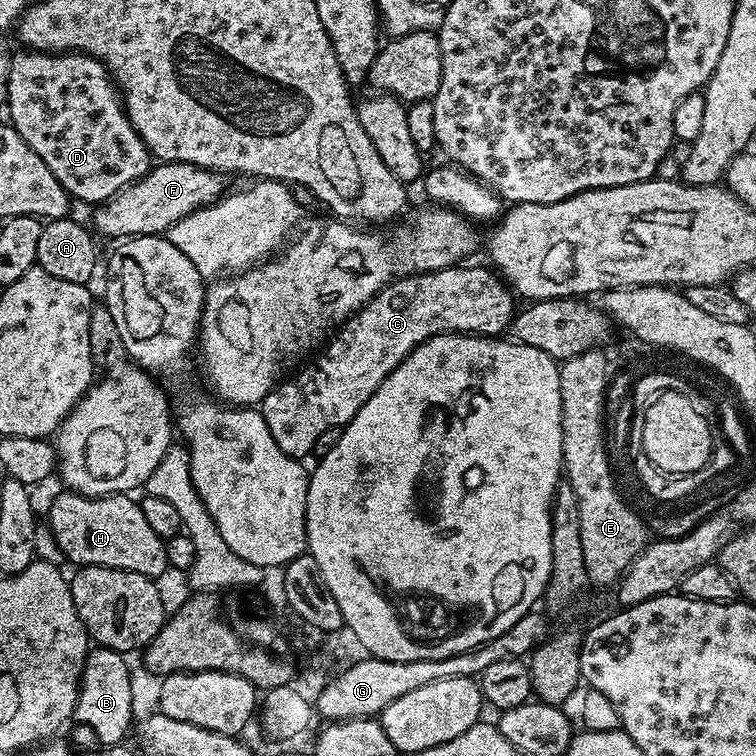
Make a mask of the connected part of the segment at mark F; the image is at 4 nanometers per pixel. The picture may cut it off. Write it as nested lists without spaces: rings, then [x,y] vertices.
[[[160,162],[148,169],[140,180],[135,180],[130,186],[118,190],[103,204],[95,205],[92,220],[96,223],[95,231],[104,236],[120,236],[116,238],[131,238],[134,236],[159,236],[167,233],[186,214],[204,208],[207,204],[225,195],[225,173],[213,172],[210,168],[199,168],[193,164],[173,164]]]

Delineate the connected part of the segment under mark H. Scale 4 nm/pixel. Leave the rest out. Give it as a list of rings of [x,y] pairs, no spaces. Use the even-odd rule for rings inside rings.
[[[71,490],[61,493],[61,496],[53,498],[48,508],[46,527],[54,534],[69,565],[106,566],[153,578],[160,578],[163,572],[169,571],[166,541],[154,534],[139,503],[131,495],[82,496]]]

